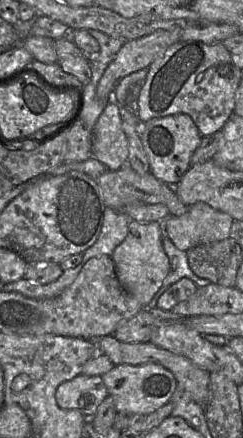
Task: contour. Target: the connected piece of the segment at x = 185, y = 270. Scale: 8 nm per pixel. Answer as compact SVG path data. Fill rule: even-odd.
M164 235L162 238L163 249L169 259L169 273L164 279L162 286L154 295L145 309L149 310L156 308L159 297L168 289L172 284L178 282L182 278L190 279L197 288L205 287L210 284L207 279L202 279L196 276L189 267L187 253L179 250L170 239Z

